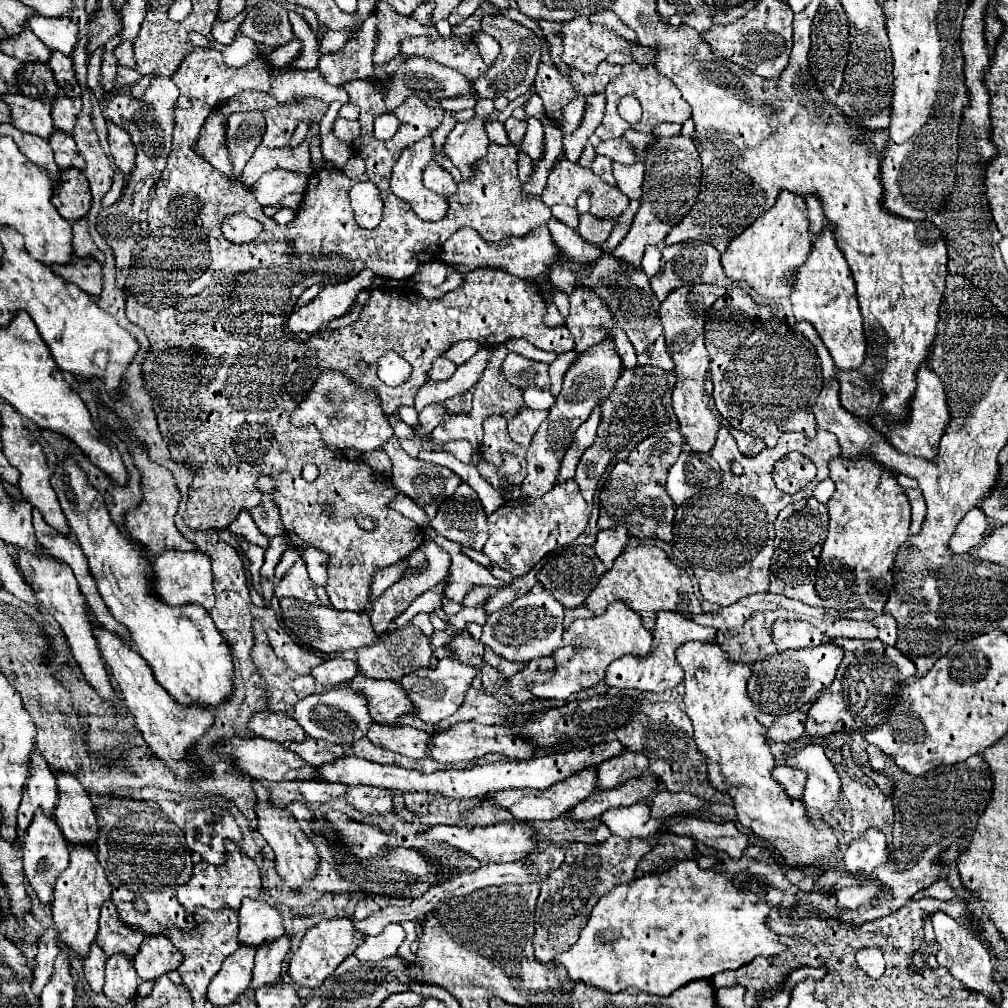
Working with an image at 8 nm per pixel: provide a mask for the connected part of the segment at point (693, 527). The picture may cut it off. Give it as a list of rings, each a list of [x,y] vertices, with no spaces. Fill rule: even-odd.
[[[719,428],[717,442],[709,454],[723,468],[723,480],[717,488],[707,490],[705,494],[695,494],[695,498],[677,506],[671,542],[675,560],[679,566],[693,570],[705,600],[725,608],[743,596],[768,591],[769,568],[775,552],[774,523],[779,512],[787,504],[793,504],[793,498],[811,497],[816,485],[829,476],[829,458],[839,452],[837,436],[827,430],[817,430],[813,440],[797,432],[785,432],[779,436],[775,447],[766,447],[761,454],[747,458],[739,454],[731,434],[725,428]],[[790,451],[801,452],[817,464],[815,479],[793,496],[783,494],[771,478],[774,463]],[[755,502],[759,502],[759,506],[755,506]]]

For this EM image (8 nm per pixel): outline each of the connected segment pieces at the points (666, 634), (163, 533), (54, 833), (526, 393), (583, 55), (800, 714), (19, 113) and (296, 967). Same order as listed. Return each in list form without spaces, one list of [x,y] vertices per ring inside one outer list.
[[[663,610],[663,612],[657,614],[653,630],[653,646],[655,648],[643,658],[625,656],[625,658],[619,658],[619,660],[611,662],[611,666],[607,668],[605,682],[609,686],[615,686],[615,688],[635,688],[635,690],[641,690],[641,692],[665,692],[665,690],[671,690],[681,682],[681,668],[677,666],[675,650],[683,642],[699,640],[699,636],[705,636],[705,642],[717,642],[717,630],[705,628],[705,626],[701,626],[701,624],[689,620],[689,618],[683,618],[677,612]]]
[[[127,442],[129,444],[129,450],[133,452],[133,460],[135,460],[135,466],[139,468],[141,476],[143,476],[143,502],[139,504],[139,508],[131,510],[127,516],[125,516],[125,526],[131,534],[131,538],[135,542],[139,542],[141,546],[145,546],[145,552],[147,556],[155,558],[159,556],[161,552],[165,550],[197,550],[197,546],[193,542],[189,542],[177,528],[175,528],[175,512],[177,512],[177,506],[179,506],[179,500],[181,500],[181,494],[179,494],[179,488],[173,480],[173,474],[169,470],[163,470],[163,466],[157,466],[155,462],[151,462],[149,458],[145,458],[145,450],[141,448],[141,444],[137,442]]]
[[[39,812],[39,814],[35,814],[31,826],[27,828],[27,832],[23,836],[21,850],[23,850],[23,868],[25,868],[25,876],[27,876],[29,884],[33,886],[41,904],[49,904],[53,900],[55,878],[69,866],[69,844],[65,842],[59,826],[53,820],[49,820],[45,814]]]
[[[523,388],[521,392],[523,392],[525,408],[531,408],[531,410],[549,410],[549,406],[553,406],[553,402],[555,402],[551,392],[547,392],[547,390]]]
[[[579,16],[571,22],[563,22],[563,60],[569,66],[584,73],[593,73],[599,63],[607,58],[607,54],[611,52],[623,52],[623,54],[631,54],[631,58],[639,64],[639,66],[649,66],[653,64],[655,56],[657,56],[657,48],[649,48],[649,46],[641,46],[641,44],[631,44],[625,38],[621,38],[619,34],[615,34],[613,30],[601,26],[601,24],[593,24],[589,22],[587,16]]]
[[[807,708],[793,710],[785,716],[779,716],[771,726],[771,740],[789,742],[789,740],[801,738],[803,730],[805,730],[805,718],[807,718]]]
[[[7,94],[3,96],[3,100],[11,108],[11,124],[15,128],[49,140],[55,128],[51,120],[51,102],[33,100],[21,94]]]
[[[335,918],[335,920],[323,920],[319,924],[315,924],[313,928],[307,930],[299,950],[293,954],[291,962],[289,962],[289,976],[293,978],[293,982],[297,982],[299,986],[309,986],[315,988],[319,986],[329,974],[335,972],[335,968],[349,956],[353,954],[353,950],[363,942],[363,934],[353,926],[353,920],[349,918]]]

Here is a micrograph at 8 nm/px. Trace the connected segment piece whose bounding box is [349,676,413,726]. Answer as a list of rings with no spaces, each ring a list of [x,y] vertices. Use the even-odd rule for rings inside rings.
[[[357,676],[349,682],[351,688],[361,690],[369,698],[369,712],[375,722],[385,722],[387,726],[397,726],[401,716],[413,714],[413,702],[401,684],[393,680],[373,680],[367,676]]]

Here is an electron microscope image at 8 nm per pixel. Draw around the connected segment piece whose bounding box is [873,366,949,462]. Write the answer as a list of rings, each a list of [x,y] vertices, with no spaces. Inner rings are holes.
[[[921,366],[917,370],[917,390],[915,396],[911,400],[911,412],[905,424],[883,424],[881,418],[873,418],[873,426],[893,444],[895,450],[905,452],[905,454],[913,454],[925,460],[935,460],[937,450],[939,450],[939,440],[941,434],[945,432],[945,426],[949,424],[949,408],[947,408],[947,394],[943,388],[941,378],[937,378],[937,374],[933,374],[933,370],[929,366]]]

